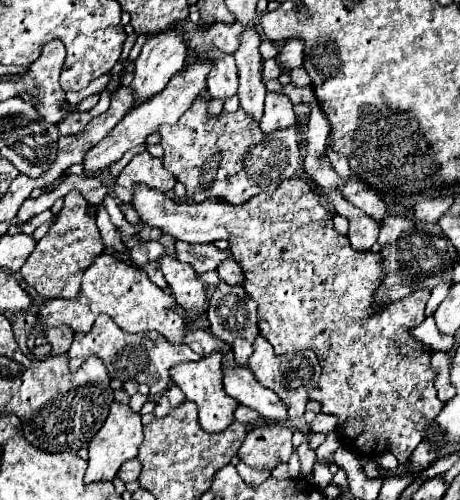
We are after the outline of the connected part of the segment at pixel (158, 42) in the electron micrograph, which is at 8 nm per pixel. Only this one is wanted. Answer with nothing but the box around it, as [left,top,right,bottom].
[131,29,187,103]

